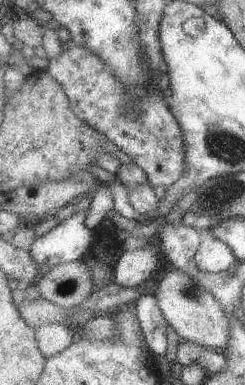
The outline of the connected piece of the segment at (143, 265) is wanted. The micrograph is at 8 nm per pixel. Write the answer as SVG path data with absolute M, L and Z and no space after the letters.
M150 242L144 248L123 252L114 271L114 280L126 288L143 285L147 279L153 278L159 257L157 245Z

